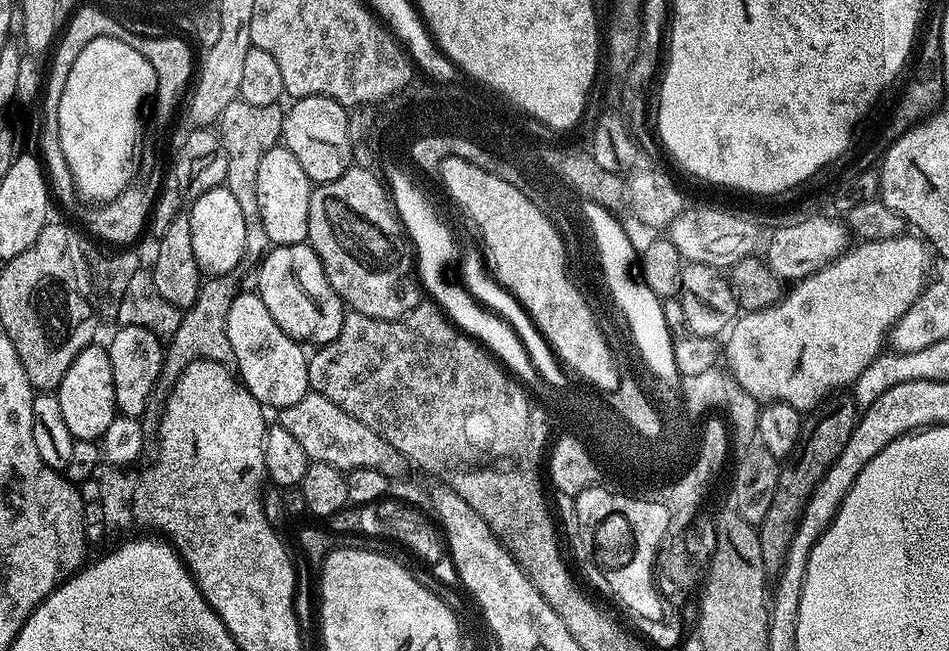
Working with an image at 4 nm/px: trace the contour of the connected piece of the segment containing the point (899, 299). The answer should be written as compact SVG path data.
M911 235L857 243L857 248L849 247L822 270L795 281L769 308L744 312L727 333L731 379L759 402L781 400L801 410L815 409L835 393L835 388L855 384L862 370L881 355L880 347L886 344L893 325L919 298L929 279L929 245L919 235Z

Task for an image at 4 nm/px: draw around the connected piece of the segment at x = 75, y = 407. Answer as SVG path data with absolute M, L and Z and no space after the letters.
M90 343L70 362L70 370L66 370L66 378L62 378L60 387L54 395L58 398L58 407L62 410L62 418L70 429L73 440L99 441L110 430L110 422L116 417L116 403L114 402L114 370L110 370L108 349L96 343Z

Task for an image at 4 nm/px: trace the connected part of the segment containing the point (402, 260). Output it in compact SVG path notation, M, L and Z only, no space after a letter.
M349 166L334 182L315 185L310 198L307 243L318 254L330 286L351 311L379 320L402 318L422 299L414 271L414 245L396 212L385 181L364 166Z

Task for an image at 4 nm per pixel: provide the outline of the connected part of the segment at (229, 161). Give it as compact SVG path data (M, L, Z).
M234 99L226 110L222 110L218 121L218 135L226 150L226 178L224 184L234 194L234 198L246 218L246 250L244 251L243 266L230 270L221 276L205 279L200 286L198 298L181 315L178 330L167 341L164 354L164 371L156 384L156 392L167 393L176 379L195 360L213 360L218 364L233 363L230 350L230 338L226 338L226 314L230 314L230 302L245 287L247 278L246 268L255 269L269 250L266 230L262 227L262 214L258 214L258 162L262 162L262 154L266 150L277 147L281 139L280 131L284 125L285 109L280 104L270 106L250 106L250 102Z

